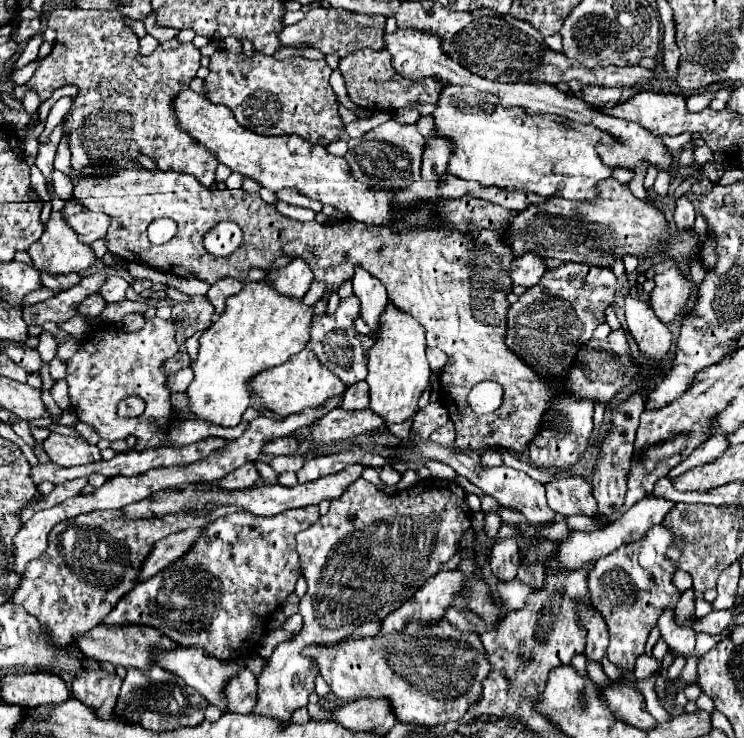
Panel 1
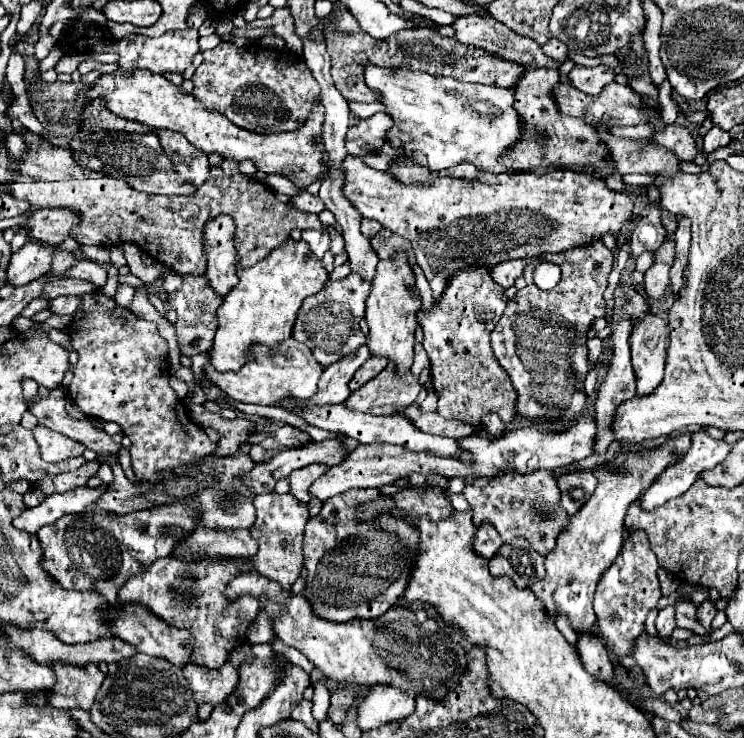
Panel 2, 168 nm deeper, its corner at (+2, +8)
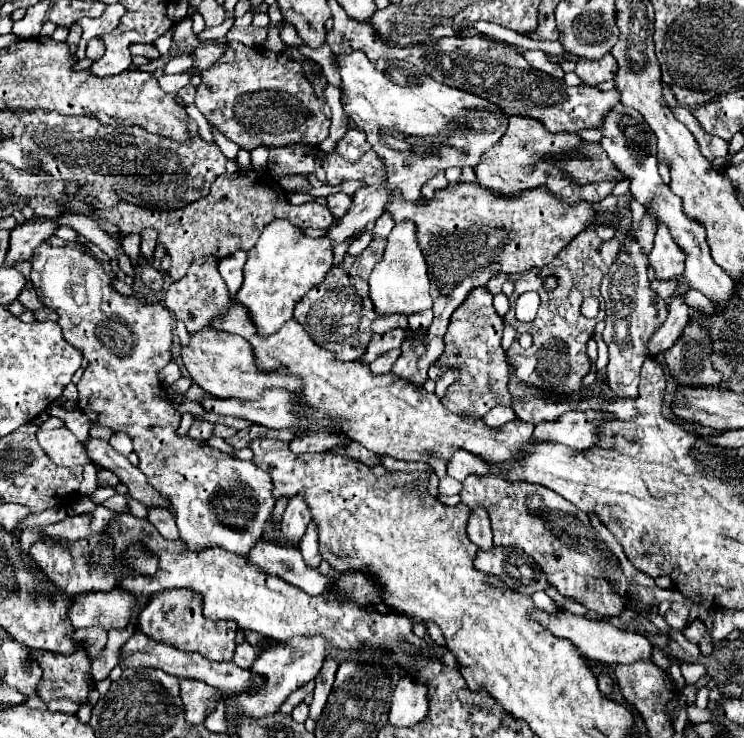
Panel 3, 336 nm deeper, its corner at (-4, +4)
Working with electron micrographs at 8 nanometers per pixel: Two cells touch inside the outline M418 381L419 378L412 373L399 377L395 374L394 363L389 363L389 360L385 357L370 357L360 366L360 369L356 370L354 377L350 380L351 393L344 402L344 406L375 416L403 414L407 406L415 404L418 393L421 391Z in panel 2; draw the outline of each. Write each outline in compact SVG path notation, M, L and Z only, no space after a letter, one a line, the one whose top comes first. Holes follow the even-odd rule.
M370 357L360 366L360 369L356 370L354 377L350 380L350 391L354 392L362 388L364 384L378 376L386 368L387 364L389 364L389 360L385 359L385 357Z
M389 363L378 376L351 392L344 406L375 416L403 414L407 406L415 404L421 391L418 381L412 373L399 377L395 374L394 363Z

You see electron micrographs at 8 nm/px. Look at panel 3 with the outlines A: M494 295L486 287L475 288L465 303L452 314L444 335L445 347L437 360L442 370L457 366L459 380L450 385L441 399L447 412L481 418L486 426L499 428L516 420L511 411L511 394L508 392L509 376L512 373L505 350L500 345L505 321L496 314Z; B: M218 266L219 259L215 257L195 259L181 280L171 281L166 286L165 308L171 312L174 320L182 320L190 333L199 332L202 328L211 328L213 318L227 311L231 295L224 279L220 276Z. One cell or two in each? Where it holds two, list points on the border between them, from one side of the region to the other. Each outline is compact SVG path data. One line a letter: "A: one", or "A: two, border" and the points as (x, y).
A: two, border (508, 407), (504, 405), (494, 406), (481, 418)
B: one

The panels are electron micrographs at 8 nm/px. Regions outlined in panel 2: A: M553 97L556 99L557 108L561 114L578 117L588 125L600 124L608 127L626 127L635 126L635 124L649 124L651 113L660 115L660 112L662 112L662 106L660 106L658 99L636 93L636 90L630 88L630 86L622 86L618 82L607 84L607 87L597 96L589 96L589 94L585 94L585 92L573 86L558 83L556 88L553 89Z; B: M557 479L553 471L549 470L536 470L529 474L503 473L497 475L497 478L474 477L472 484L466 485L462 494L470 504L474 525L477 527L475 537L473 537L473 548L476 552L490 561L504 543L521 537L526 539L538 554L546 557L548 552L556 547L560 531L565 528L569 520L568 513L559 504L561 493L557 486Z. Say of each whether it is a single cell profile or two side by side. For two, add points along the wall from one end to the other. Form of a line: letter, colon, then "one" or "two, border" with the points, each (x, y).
A: one
B: two, border (477, 527), (482, 523), (488, 522), (504, 542)

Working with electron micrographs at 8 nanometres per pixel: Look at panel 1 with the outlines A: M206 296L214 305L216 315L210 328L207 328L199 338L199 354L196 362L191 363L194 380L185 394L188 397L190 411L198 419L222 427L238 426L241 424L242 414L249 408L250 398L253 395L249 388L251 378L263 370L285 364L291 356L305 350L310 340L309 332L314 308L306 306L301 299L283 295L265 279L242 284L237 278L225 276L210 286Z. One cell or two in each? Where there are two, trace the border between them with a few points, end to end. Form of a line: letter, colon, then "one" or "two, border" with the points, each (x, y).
A: two, border (243, 284), (238, 291), (225, 299), (224, 309), (219, 314), (216, 314)

